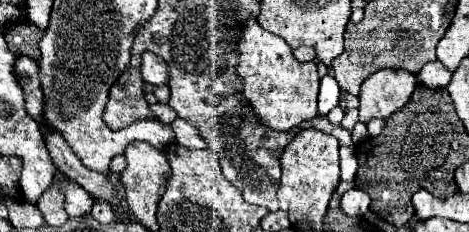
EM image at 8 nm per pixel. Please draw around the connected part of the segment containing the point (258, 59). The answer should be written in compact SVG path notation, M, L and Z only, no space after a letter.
M248 18L242 26L236 76L242 80L242 94L252 106L254 114L260 118L262 126L270 130L288 132L300 126L304 120L312 120L314 116L318 116L316 96L320 76L316 64L298 62L286 40L262 30L256 18Z

